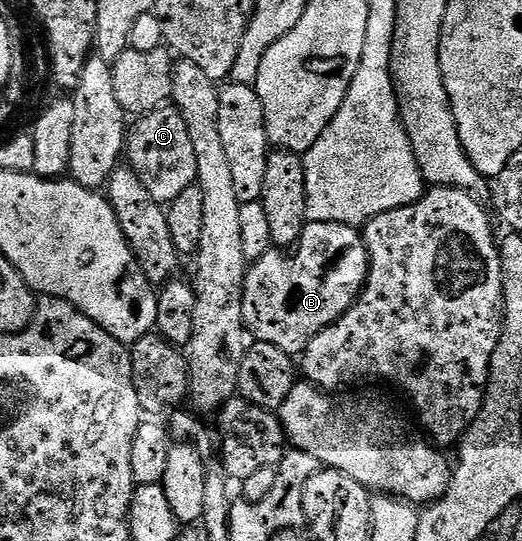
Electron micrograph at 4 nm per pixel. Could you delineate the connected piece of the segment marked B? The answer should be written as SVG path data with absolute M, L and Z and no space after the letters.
M307 222L293 253L271 249L249 264L242 290L246 330L257 342L271 343L287 355L297 356L357 303L369 273L370 253L357 226Z

